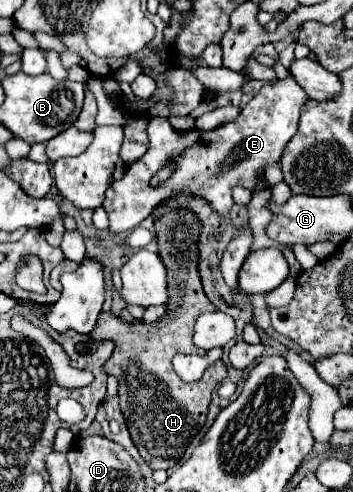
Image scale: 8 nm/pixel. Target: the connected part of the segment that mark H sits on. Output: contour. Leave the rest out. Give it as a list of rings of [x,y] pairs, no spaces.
[[[184,210],[166,214],[164,218],[160,218],[156,222],[156,240],[158,240],[158,248],[160,248],[160,258],[162,258],[162,262],[168,270],[170,316],[164,316],[156,326],[150,326],[150,324],[144,324],[144,322],[128,324],[126,320],[114,316],[112,312],[100,312],[96,328],[92,330],[94,340],[114,340],[114,344],[116,344],[114,354],[104,364],[104,372],[114,374],[118,378],[120,406],[122,406],[130,436],[132,436],[140,456],[148,462],[148,466],[152,470],[170,470],[170,468],[176,466],[176,462],[182,458],[182,454],[186,452],[192,438],[202,430],[202,426],[206,422],[206,412],[208,412],[208,404],[210,404],[210,396],[212,396],[214,388],[228,376],[226,366],[208,366],[204,370],[204,376],[198,382],[182,382],[180,376],[172,368],[172,358],[178,352],[200,354],[200,356],[204,354],[200,348],[196,348],[192,344],[194,324],[196,324],[196,318],[200,314],[216,310],[216,306],[206,298],[206,294],[202,290],[202,284],[200,284],[198,270],[196,270],[196,264],[198,264],[198,252],[196,252],[198,234],[200,234],[200,222],[190,212],[184,212]]]

